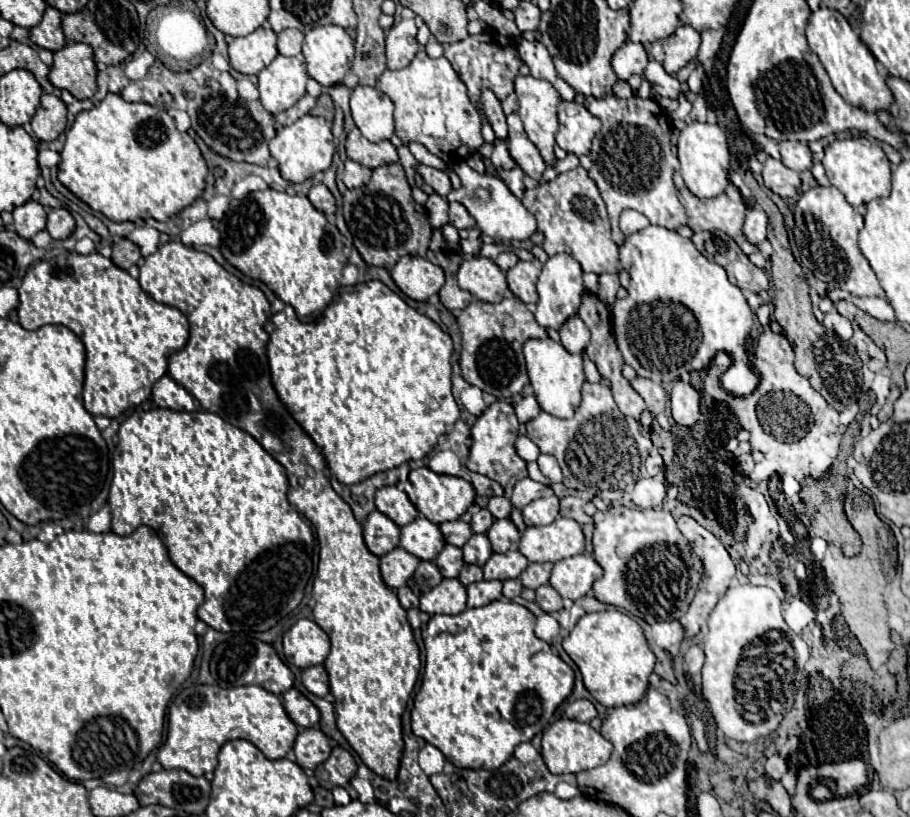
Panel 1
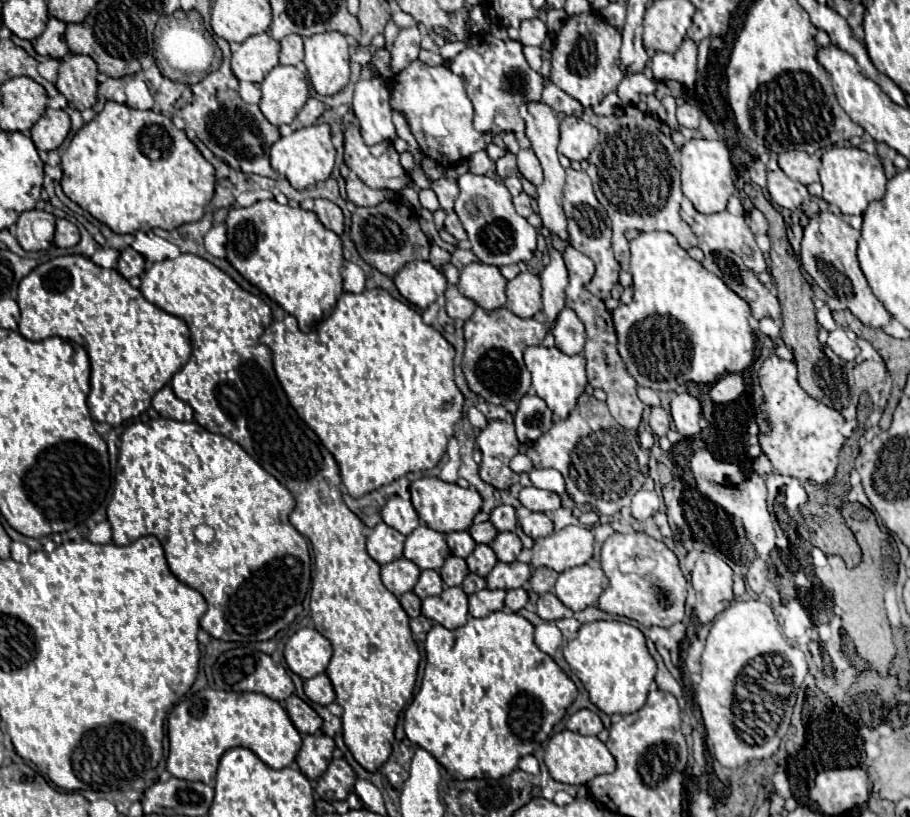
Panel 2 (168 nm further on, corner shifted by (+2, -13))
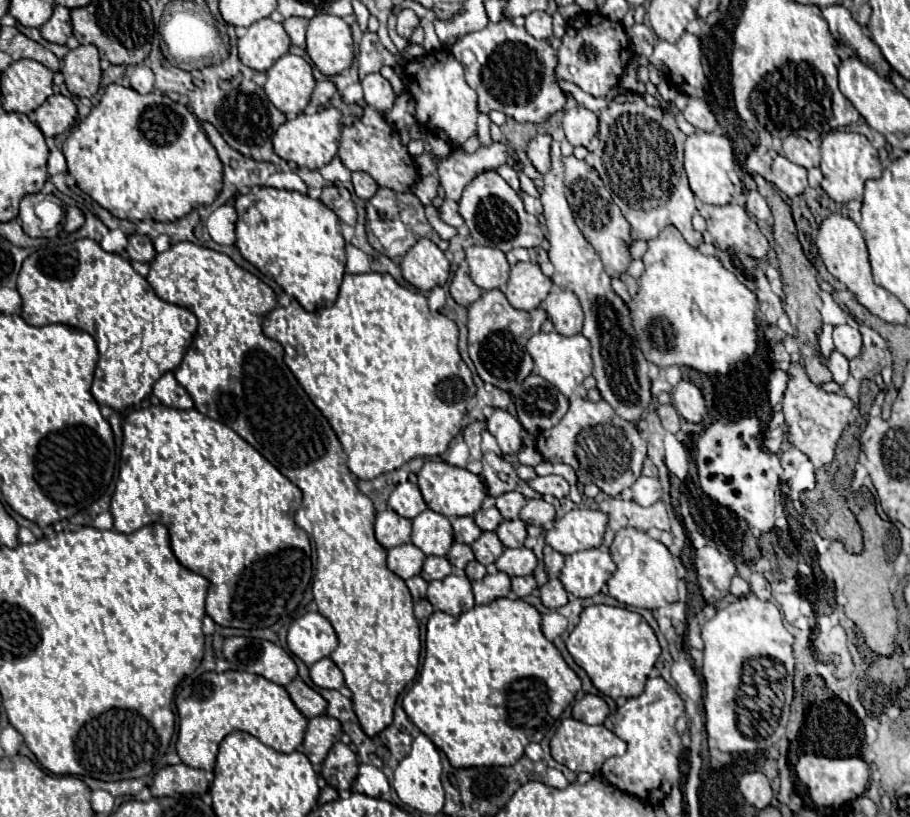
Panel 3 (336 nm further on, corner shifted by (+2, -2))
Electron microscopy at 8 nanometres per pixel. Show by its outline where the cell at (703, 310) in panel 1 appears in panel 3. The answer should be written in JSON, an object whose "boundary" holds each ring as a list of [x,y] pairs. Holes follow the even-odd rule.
{"boundary":[[[667,225],[655,239],[647,241],[643,255],[645,273],[639,277],[639,291],[627,303],[639,349],[645,359],[659,369],[671,365],[687,365],[701,373],[729,373],[741,357],[749,357],[757,349],[757,325],[755,309],[757,297],[751,293],[733,273],[729,273],[717,257],[707,257],[695,247],[687,245],[681,233]]]}

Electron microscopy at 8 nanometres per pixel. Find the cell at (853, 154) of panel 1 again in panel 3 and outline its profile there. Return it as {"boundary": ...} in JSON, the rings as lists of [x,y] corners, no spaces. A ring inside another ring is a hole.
{"boundary":[[[837,129],[821,139],[821,173],[823,191],[837,203],[849,203],[853,199],[863,199],[863,185],[869,179],[879,179],[883,173],[877,149],[859,133]]]}

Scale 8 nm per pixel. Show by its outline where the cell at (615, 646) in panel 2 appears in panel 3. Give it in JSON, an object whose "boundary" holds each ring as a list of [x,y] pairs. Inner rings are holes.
{"boundary":[[[609,605],[585,607],[581,611],[579,625],[565,639],[565,645],[575,663],[587,671],[597,691],[611,699],[641,695],[647,675],[661,655],[653,629],[639,613]]]}

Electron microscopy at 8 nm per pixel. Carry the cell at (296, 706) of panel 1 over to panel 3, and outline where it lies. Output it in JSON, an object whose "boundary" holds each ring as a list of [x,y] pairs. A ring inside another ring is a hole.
{"boundary":[[[299,677],[293,679],[285,689],[287,689],[287,693],[291,695],[291,701],[295,703],[295,707],[297,707],[307,719],[313,719],[313,717],[325,713],[327,701],[325,701],[317,691],[313,691],[309,685],[305,685]]]}

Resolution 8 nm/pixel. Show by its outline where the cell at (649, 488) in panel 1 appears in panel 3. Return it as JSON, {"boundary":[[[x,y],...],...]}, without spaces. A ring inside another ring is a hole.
{"boundary":[[[641,475],[631,485],[631,491],[633,491],[635,503],[639,503],[643,507],[649,507],[649,505],[653,505],[661,499],[661,483],[659,483],[659,479],[653,479],[653,477],[643,477]]]}

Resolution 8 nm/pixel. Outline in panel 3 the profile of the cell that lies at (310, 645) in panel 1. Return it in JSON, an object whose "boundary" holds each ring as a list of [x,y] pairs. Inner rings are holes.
{"boundary":[[[305,613],[291,623],[287,645],[293,655],[311,667],[319,659],[331,655],[331,651],[337,647],[337,635],[321,613]]]}

